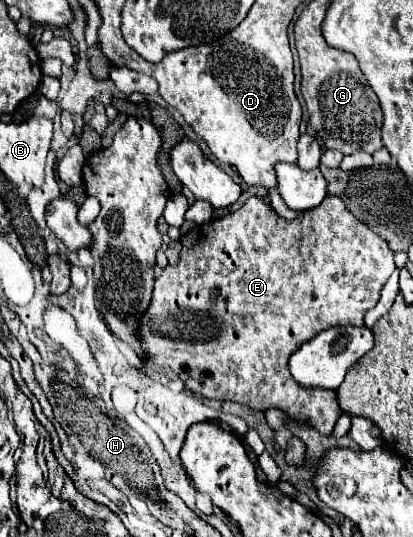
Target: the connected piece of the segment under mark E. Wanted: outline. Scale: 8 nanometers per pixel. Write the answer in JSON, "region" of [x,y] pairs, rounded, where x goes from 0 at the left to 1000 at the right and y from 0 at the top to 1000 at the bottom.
{"region":[[[605,367],[576,393],[542,400],[538,408],[518,408],[504,415],[489,415],[479,423],[470,423],[465,430],[448,436],[436,445],[441,456],[441,471],[436,471],[436,490],[421,497],[402,497],[373,523],[373,549],[368,549],[368,564],[358,572],[358,579],[344,590],[339,601],[339,639],[354,642],[358,654],[358,669],[349,676],[354,695],[358,698],[387,698],[387,706],[441,706],[450,713],[450,721],[499,743],[533,743],[533,747],[567,747],[581,754],[596,754],[605,762],[620,765],[644,765],[644,762],[678,762],[688,765],[697,777],[731,784],[751,795],[760,795],[765,803],[775,803],[780,810],[799,810],[818,777],[828,773],[828,762],[818,754],[818,732],[814,728],[785,728],[785,724],[736,724],[726,721],[702,691],[697,691],[697,669],[707,657],[717,657],[741,635],[751,635],[755,628],[765,628],[765,620],[809,609],[809,605],[872,605],[886,579],[901,575],[915,557],[920,557],[920,542],[925,531],[939,523],[939,516],[949,512],[949,505],[959,501],[954,493],[954,471],[944,467],[939,453],[915,441],[906,430],[896,430],[881,415],[872,415],[828,378],[828,371],[818,367],[789,367],[785,378],[755,393],[736,393],[726,404],[717,404],[712,412],[697,412],[678,400],[668,400],[654,382],[644,382],[639,371],[630,367]]]}

